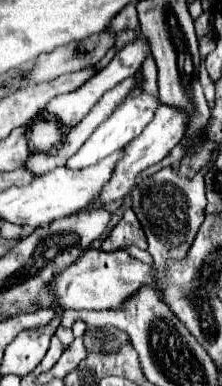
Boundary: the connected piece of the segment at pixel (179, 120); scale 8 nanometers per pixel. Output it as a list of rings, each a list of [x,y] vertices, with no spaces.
[[[158,104],[152,122],[144,128],[144,132],[142,132],[136,140],[132,140],[132,142],[124,148],[126,154],[124,154],[124,158],[116,164],[116,170],[114,170],[112,178],[110,178],[110,182],[104,186],[104,190],[100,192],[98,200],[100,200],[100,202],[112,202],[112,200],[124,198],[124,196],[132,190],[138,172],[146,170],[148,166],[156,164],[156,162],[160,162],[164,156],[168,156],[168,152],[182,140],[186,126],[188,126],[188,114],[184,114],[184,110],[176,110],[176,108],[172,108],[172,106]]]

